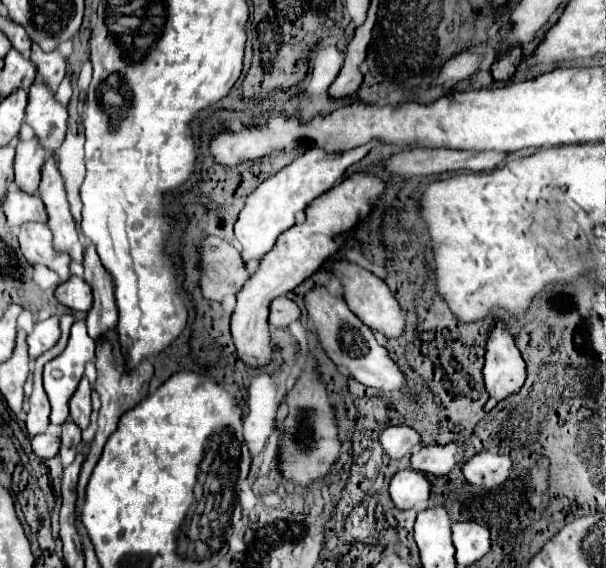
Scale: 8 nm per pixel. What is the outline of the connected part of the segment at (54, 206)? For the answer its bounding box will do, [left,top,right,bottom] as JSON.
[39,158,83,260]

